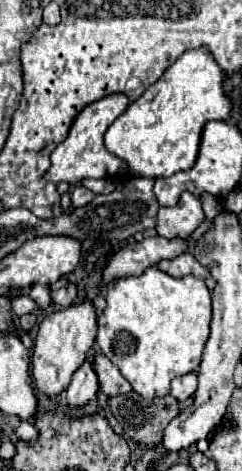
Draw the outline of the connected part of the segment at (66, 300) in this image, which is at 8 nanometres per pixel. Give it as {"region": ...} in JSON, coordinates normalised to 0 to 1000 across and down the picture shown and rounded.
{"region":[[[281,601],[273,609],[215,622],[215,639],[240,643],[248,652],[289,652],[314,639],[314,631],[322,631],[322,614],[306,601]]]}

